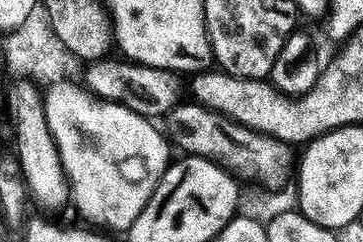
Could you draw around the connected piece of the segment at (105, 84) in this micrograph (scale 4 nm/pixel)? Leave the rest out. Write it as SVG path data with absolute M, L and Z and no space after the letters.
M128 59L109 60L94 60L90 64L93 66L85 73L84 88L94 97L103 101L113 101L148 119L162 118L165 113L177 106L179 77L172 69L156 69L150 65L138 65Z

